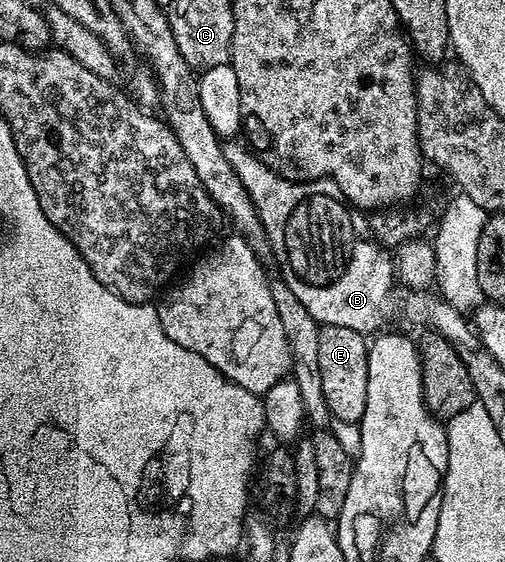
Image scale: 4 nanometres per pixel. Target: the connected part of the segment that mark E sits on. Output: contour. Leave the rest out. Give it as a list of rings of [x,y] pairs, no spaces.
[[[325,325],[318,335],[318,366],[321,371],[322,393],[333,418],[344,425],[359,426],[366,411],[368,347],[365,334],[350,331],[350,327]]]

